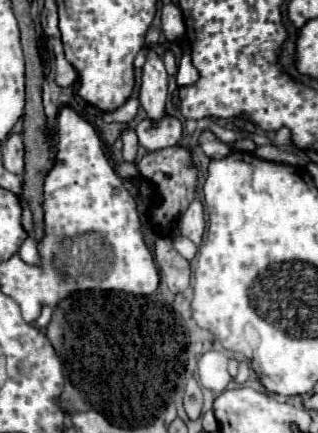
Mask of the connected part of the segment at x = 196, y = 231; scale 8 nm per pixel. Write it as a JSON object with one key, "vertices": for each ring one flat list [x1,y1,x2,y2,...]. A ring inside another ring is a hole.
{"vertices":[[195,199,179,219,179,233,189,237,195,245,199,245,203,239,203,231,205,231,203,203,199,199]]}

